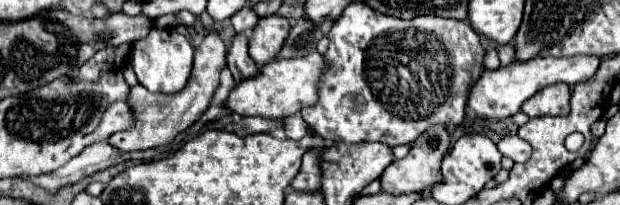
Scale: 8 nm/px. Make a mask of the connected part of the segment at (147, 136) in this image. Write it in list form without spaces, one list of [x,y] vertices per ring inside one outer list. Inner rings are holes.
[[[211,32],[205,36],[205,40],[201,42],[201,48],[195,52],[191,78],[181,92],[167,96],[167,94],[153,94],[141,84],[131,88],[129,104],[133,112],[133,128],[115,132],[115,136],[111,136],[109,142],[117,146],[121,152],[147,150],[147,148],[169,144],[179,132],[189,128],[209,108],[211,98],[219,86],[219,74],[223,68],[225,68],[225,44],[215,32]]]

